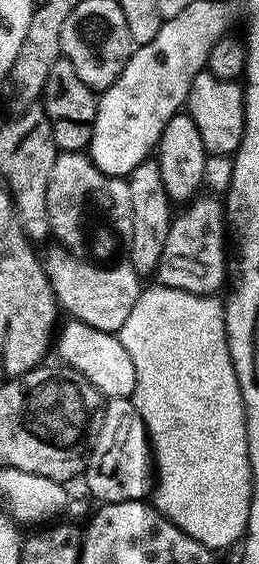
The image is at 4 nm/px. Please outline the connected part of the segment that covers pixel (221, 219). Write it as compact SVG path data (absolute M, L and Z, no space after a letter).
M199 195L193 202L185 206L183 213L173 214L168 239L164 242L164 251L160 254L160 263L156 274L167 290L175 289L178 293L214 293L222 284L228 281L228 226L226 214L219 198L214 195Z

